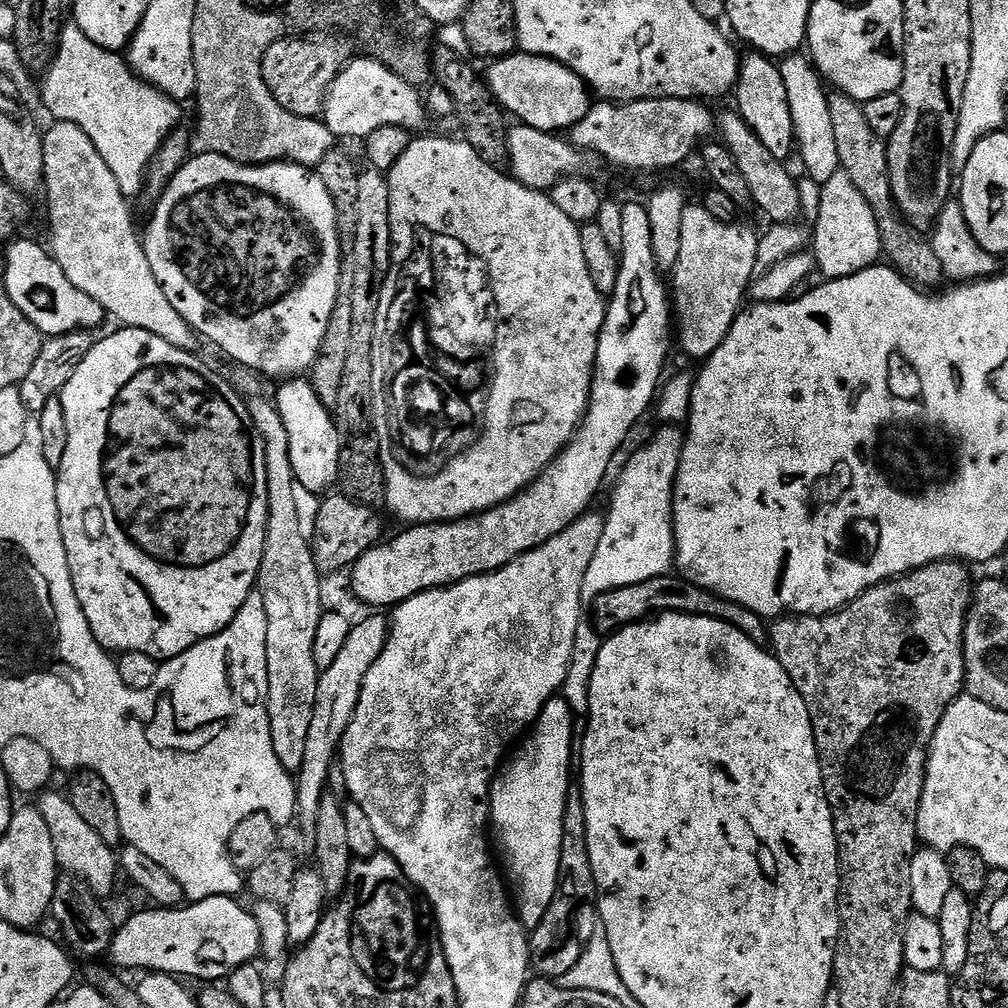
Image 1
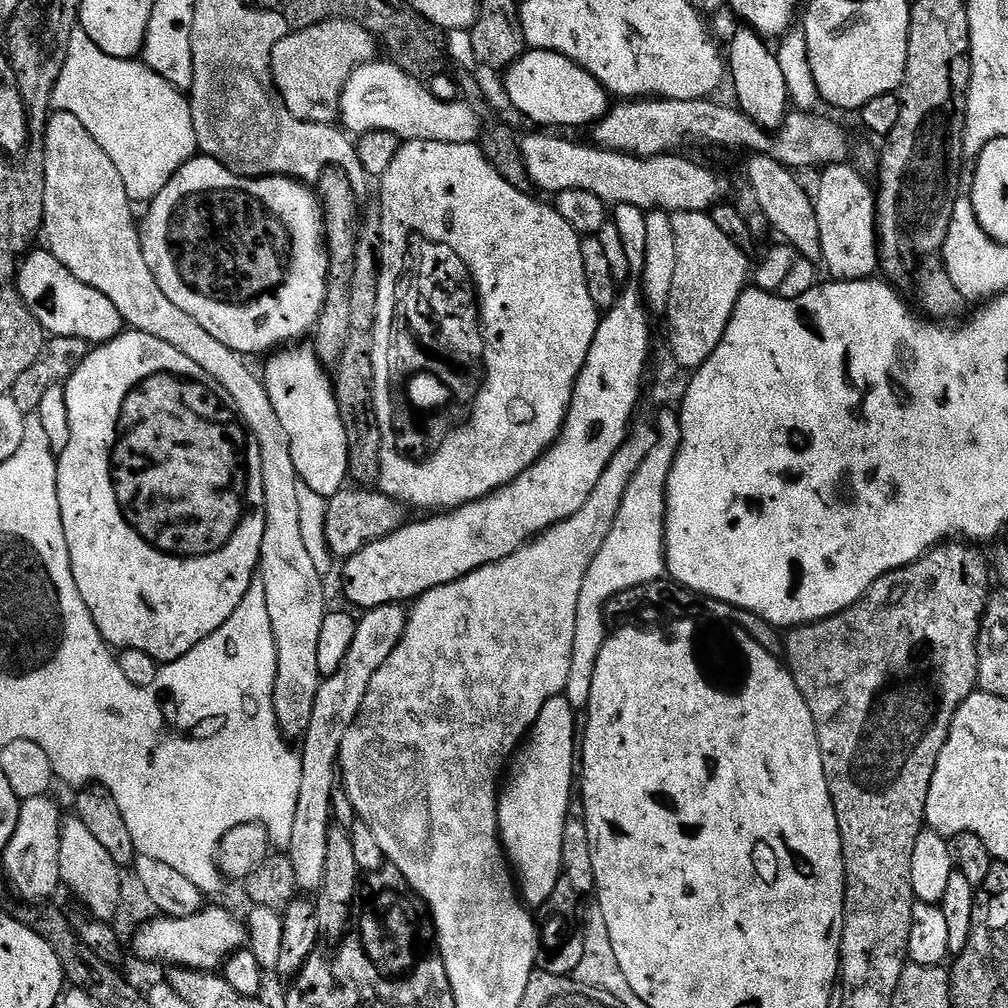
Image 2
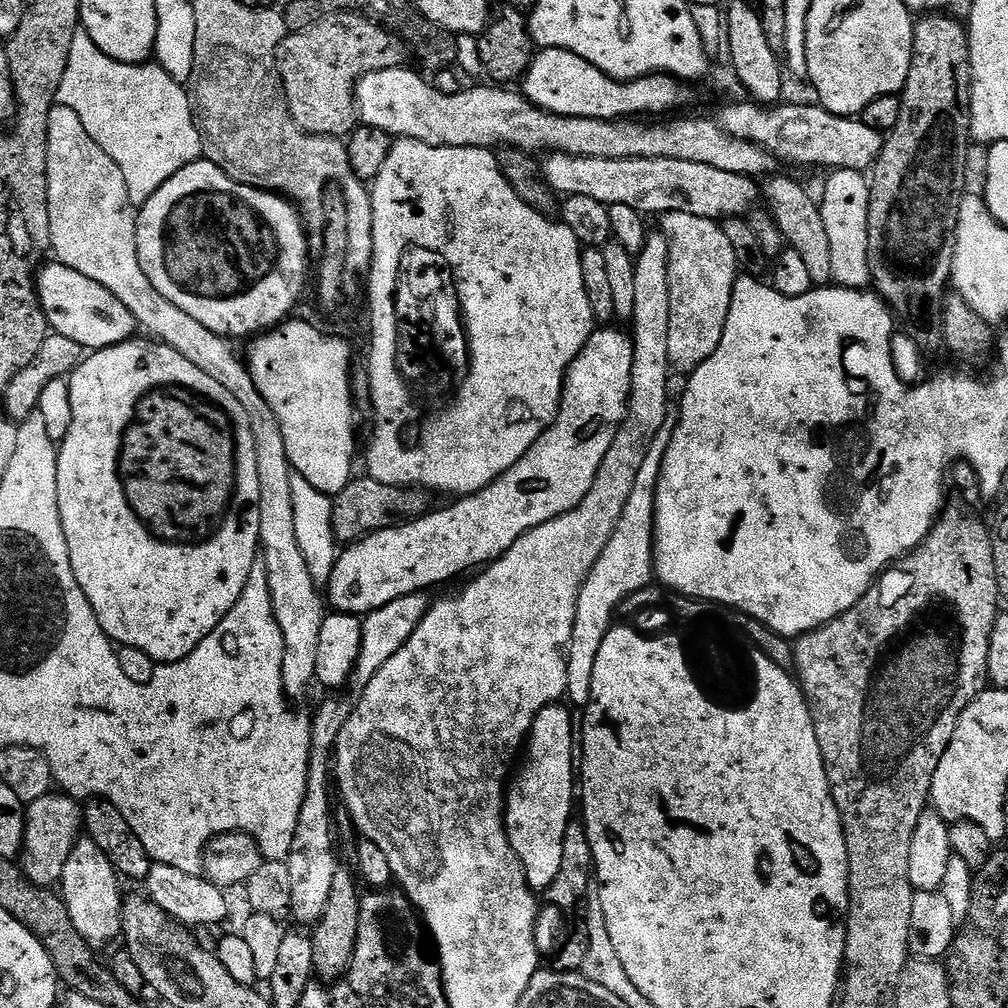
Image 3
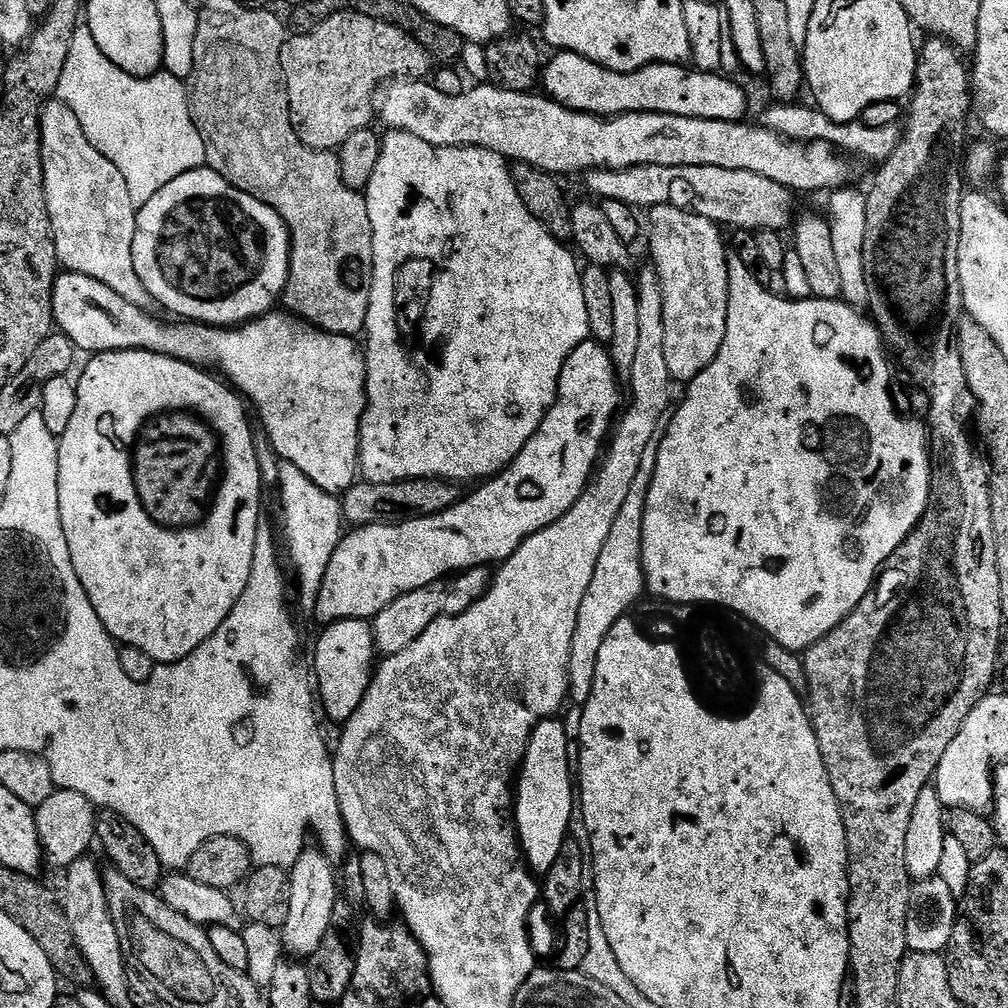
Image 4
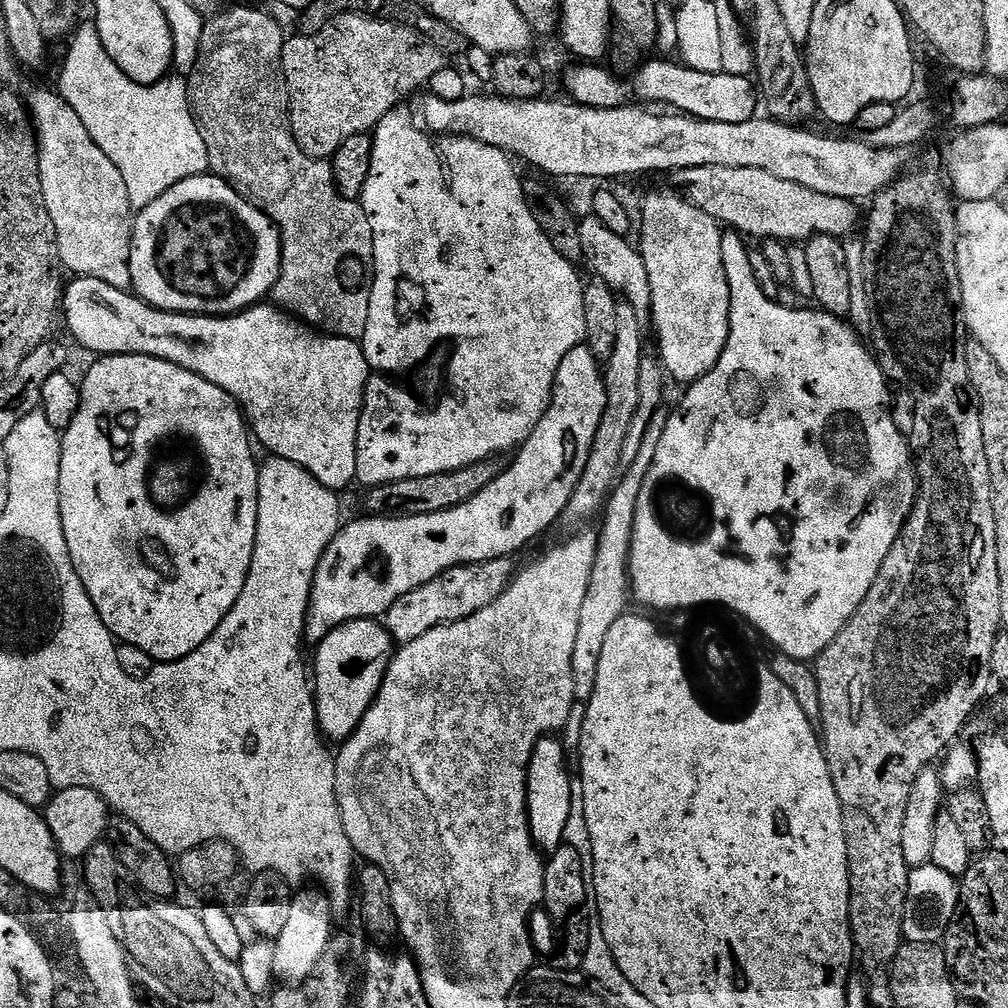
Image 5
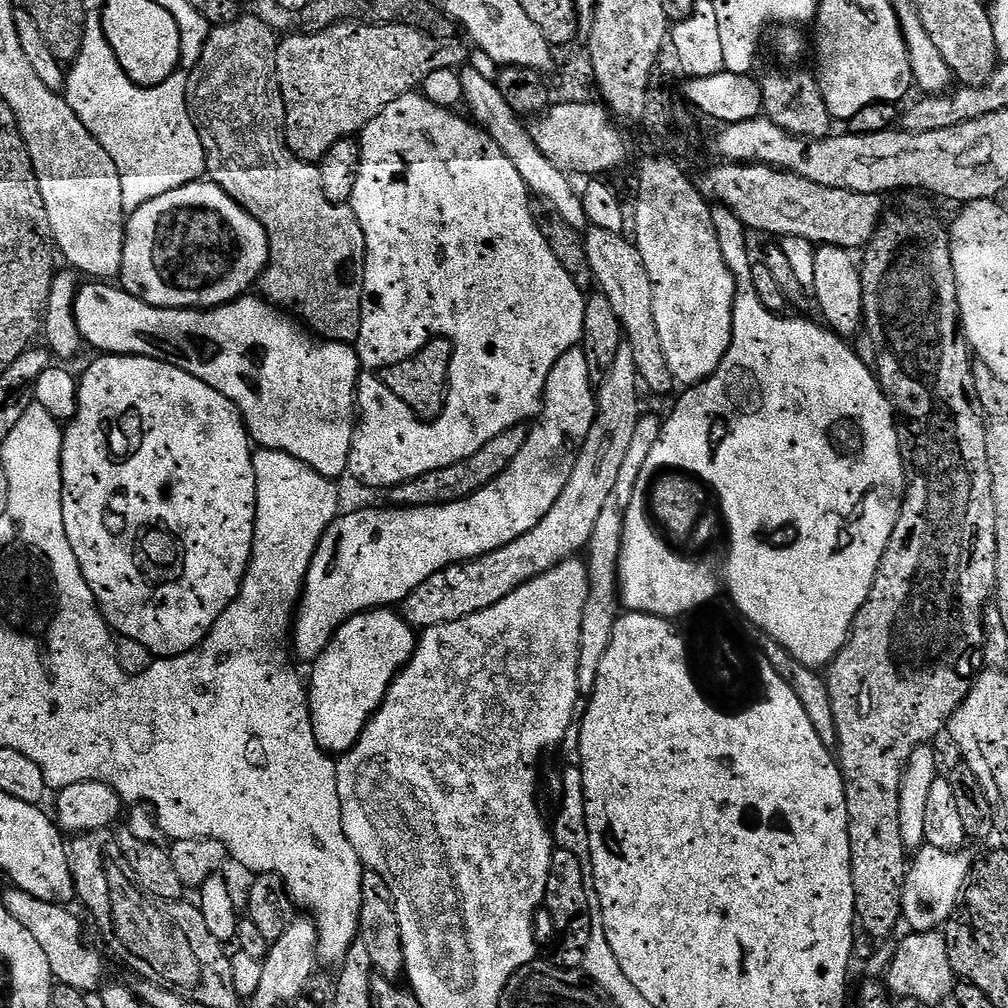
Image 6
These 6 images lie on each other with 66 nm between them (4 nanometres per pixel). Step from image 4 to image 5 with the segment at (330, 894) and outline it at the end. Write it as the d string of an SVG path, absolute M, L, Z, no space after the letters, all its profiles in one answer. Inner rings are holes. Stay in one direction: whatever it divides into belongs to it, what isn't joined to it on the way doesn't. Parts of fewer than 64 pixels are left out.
M319 887L316 888L308 888L305 892L297 891L293 895L290 919L286 921L282 934L274 937L273 974L277 981L288 986L303 985L310 970L314 970L314 965L318 963L318 958L322 958L322 954L334 939L332 902Z

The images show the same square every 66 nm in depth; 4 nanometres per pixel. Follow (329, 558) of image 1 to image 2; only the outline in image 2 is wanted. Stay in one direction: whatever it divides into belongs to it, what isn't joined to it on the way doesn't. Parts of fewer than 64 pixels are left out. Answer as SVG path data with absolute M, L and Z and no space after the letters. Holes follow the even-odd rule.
M345 486L338 494L327 497L327 501L326 542L333 557L336 558L358 554L358 550L362 550L366 544L394 534L404 527L410 515L405 505L368 486Z

